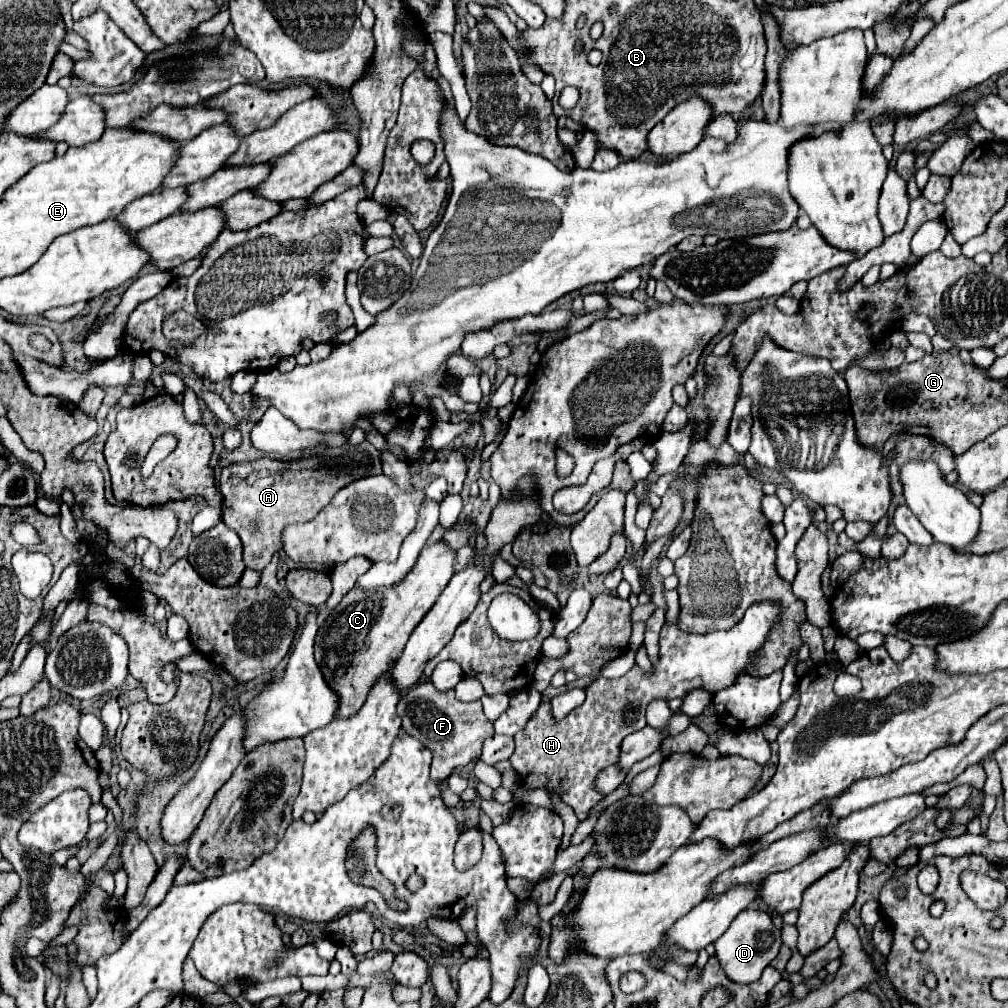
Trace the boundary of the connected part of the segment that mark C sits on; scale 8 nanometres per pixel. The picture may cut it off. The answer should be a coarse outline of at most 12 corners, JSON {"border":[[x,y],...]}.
{"border":[[423,548],[389,588],[353,588],[325,618],[315,662],[361,710],[453,576]]}

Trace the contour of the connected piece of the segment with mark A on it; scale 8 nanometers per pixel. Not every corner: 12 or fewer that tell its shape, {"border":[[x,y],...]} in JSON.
{"border":[[367,440],[331,456],[221,470],[223,522],[247,568],[281,550],[357,478],[381,474]]}

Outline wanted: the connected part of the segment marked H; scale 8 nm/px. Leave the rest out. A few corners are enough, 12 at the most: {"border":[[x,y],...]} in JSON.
{"border":[[781,608],[685,634],[665,624],[659,662],[595,680],[563,720],[541,702],[509,758],[583,822],[605,798],[647,704],[733,684]]}

